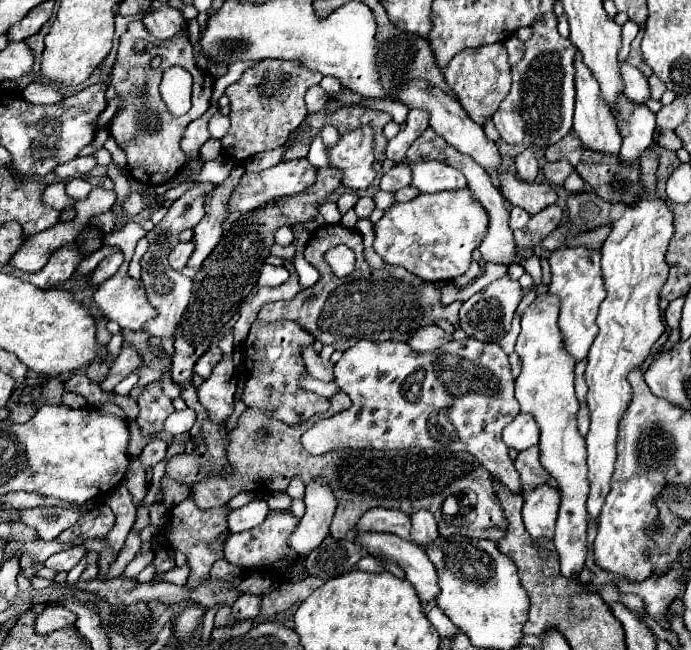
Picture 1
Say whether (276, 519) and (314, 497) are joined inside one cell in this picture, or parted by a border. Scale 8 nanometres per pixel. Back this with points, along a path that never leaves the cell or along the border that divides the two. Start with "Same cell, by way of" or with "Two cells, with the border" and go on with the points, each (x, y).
Two cells, with the border (300, 520), (297, 529), (294, 529), (293, 534), (291, 534), (291, 537), (289, 538), (289, 544), (295, 552), (298, 552), (300, 555), (305, 556)

